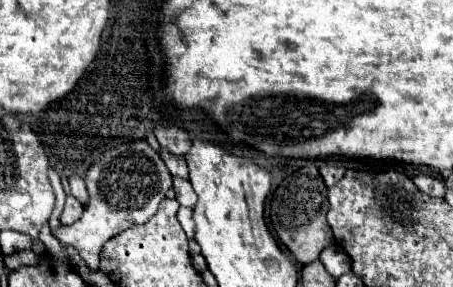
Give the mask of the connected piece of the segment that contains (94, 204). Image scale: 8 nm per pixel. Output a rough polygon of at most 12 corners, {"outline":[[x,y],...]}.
{"outline":[[145,139],[87,169],[81,219],[59,227],[97,271],[103,243],[157,213],[171,187]]}

